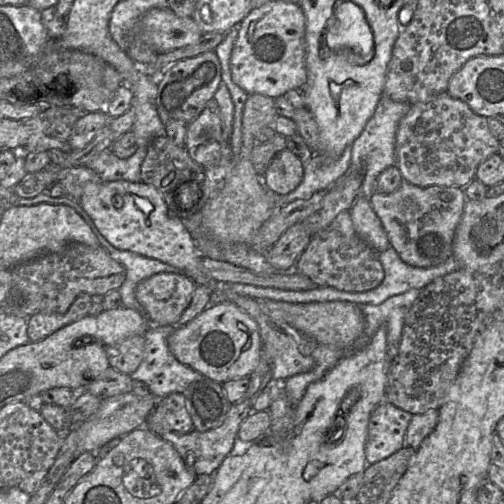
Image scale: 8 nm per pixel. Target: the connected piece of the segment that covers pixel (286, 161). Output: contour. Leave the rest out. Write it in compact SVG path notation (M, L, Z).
M286 147L274 156L262 176L262 181L272 192L287 194L300 184L303 178L304 164Z

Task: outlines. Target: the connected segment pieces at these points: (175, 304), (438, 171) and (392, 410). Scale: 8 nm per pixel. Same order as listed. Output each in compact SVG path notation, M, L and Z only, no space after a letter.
M162 272L141 280L135 290L151 325L177 325L197 284L182 272Z
M447 92L425 102L411 105L410 111L400 120L395 144L395 165L404 179L424 187L431 185L465 188L476 175L478 166L489 156L498 152L499 140L491 133L488 120L474 113L463 101Z
M388 401L372 413L366 442L367 464L379 462L405 447L405 435L412 414Z

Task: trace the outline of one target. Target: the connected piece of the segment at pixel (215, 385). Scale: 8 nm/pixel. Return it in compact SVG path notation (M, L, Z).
M207 377L192 382L184 391L193 430L204 432L219 427L232 405L223 384Z

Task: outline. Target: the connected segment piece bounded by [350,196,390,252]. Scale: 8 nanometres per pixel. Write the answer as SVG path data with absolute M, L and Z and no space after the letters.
M358 196L350 209L350 214L356 233L373 249L381 252L390 247L388 235L369 198Z

